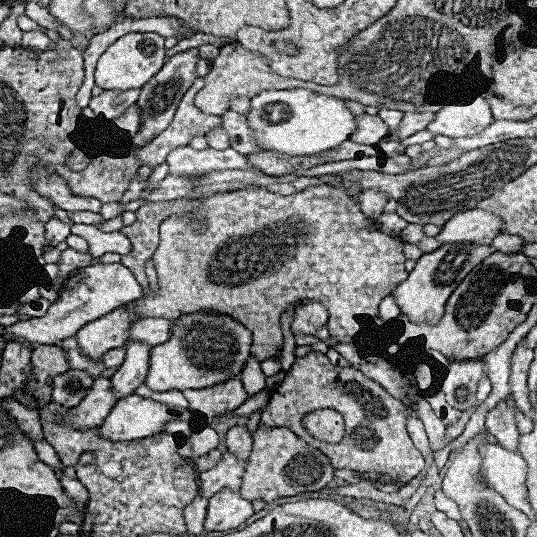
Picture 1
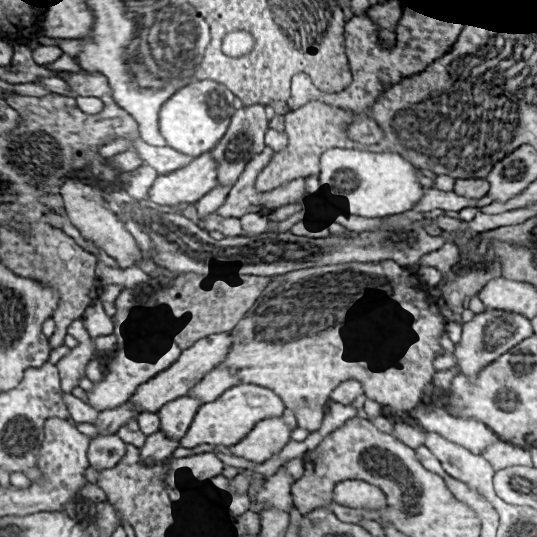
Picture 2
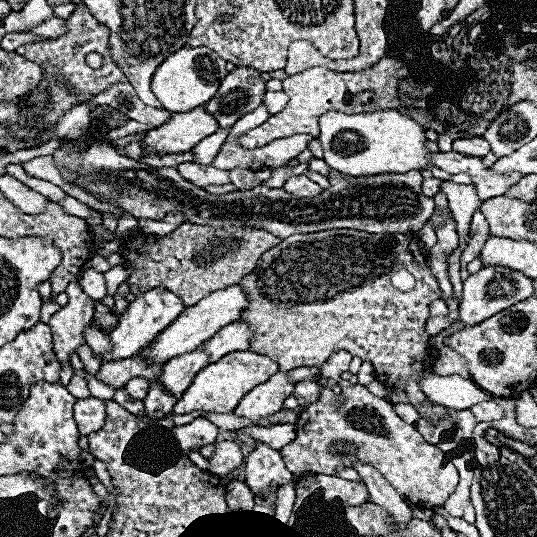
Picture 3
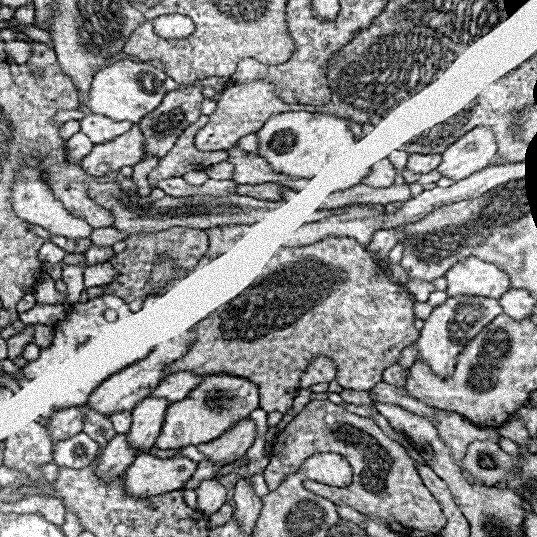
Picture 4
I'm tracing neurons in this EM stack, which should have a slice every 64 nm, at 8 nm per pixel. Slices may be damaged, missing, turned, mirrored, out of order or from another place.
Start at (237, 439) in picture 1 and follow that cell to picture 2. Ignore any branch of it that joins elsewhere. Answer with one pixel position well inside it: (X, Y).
(273, 522)

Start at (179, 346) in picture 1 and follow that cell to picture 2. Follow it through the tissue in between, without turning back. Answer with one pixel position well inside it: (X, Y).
(222, 424)

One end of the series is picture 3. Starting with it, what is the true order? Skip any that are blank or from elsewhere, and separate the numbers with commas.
3, 2, 4, 1

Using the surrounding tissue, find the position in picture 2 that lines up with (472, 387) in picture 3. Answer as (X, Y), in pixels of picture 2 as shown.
(488, 432)

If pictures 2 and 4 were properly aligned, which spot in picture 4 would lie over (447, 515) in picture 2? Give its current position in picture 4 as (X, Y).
(411, 490)

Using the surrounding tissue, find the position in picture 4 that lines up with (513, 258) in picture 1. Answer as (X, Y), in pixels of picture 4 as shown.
(519, 317)

